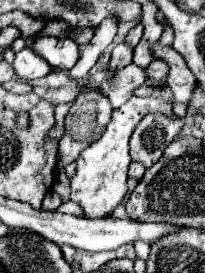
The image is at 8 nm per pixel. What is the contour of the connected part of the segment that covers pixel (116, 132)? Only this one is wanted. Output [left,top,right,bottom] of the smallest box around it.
[70,96,174,218]

